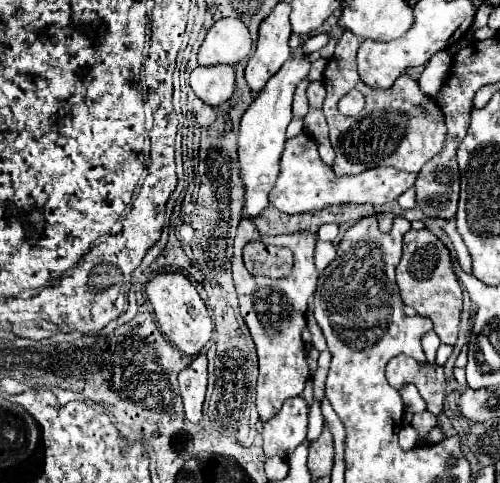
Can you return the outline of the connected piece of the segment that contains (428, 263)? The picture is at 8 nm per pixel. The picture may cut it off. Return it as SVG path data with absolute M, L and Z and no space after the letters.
M427 228L409 230L403 238L403 258L397 264L397 286L401 298L407 306L413 306L419 316L425 316L433 322L435 334L441 338L441 344L455 344L461 322L461 288L451 264L449 248Z

